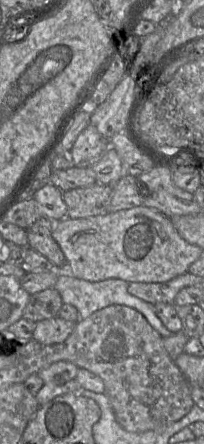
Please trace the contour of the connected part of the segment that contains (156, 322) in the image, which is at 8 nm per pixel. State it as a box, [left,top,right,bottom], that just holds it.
[55,276,173,337]

